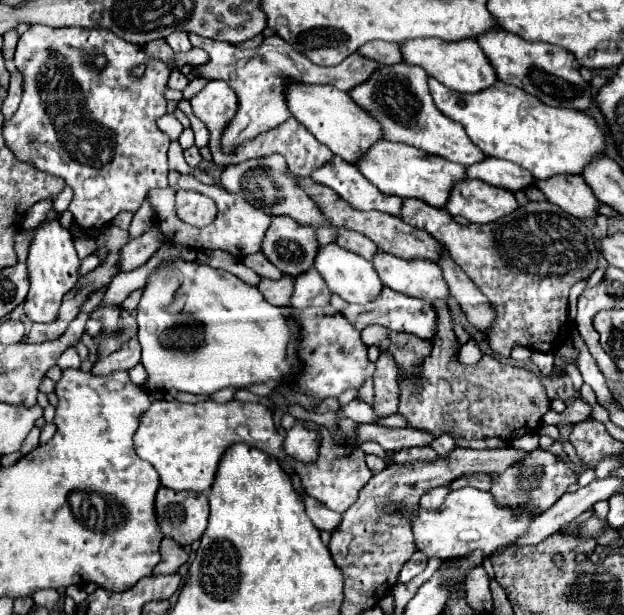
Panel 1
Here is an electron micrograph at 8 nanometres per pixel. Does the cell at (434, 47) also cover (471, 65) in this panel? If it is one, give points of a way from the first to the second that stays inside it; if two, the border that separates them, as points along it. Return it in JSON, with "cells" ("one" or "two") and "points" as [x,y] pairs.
{"cells":"one","points":[[470,60]]}

